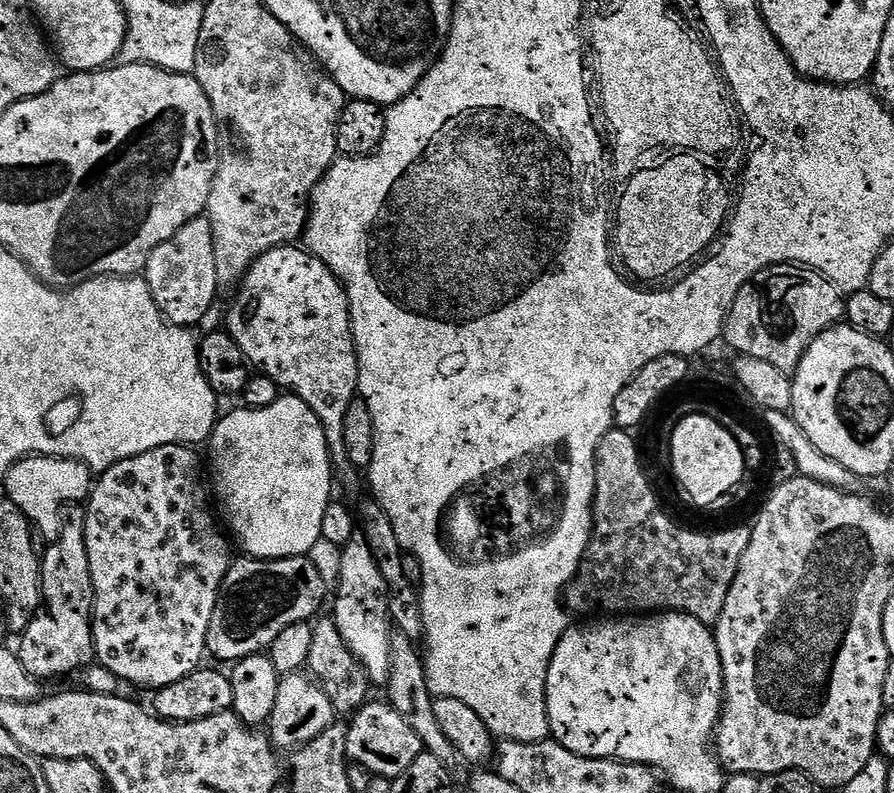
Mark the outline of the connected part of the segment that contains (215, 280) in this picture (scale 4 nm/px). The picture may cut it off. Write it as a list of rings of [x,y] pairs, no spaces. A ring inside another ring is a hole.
[[[201,214],[194,220],[187,220],[173,236],[162,241],[148,256],[142,276],[147,280],[154,302],[168,323],[176,324],[180,328],[196,326],[196,323],[211,310],[212,303],[216,300],[216,288],[221,285],[214,258],[212,223],[208,221],[207,215]]]

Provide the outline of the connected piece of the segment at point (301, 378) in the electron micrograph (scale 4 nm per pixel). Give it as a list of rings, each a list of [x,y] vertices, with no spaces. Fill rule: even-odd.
[[[281,246],[263,252],[246,269],[236,290],[226,331],[244,351],[245,361],[253,369],[261,368],[274,383],[281,384],[284,390],[306,402],[316,416],[336,416],[336,424],[342,426],[346,422],[346,410],[350,402],[357,399],[360,386],[360,367],[352,337],[352,313],[344,285],[307,247]]]

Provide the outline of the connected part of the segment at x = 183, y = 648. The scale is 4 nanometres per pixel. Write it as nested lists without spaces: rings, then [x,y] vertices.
[[[167,444],[161,448],[120,460],[114,466],[110,466],[105,472],[99,473],[98,479],[93,483],[91,493],[86,501],[88,509],[85,510],[84,521],[82,521],[84,545],[88,555],[94,597],[90,621],[90,641],[92,640],[93,646],[91,645],[91,647],[94,649],[95,659],[98,664],[100,660],[101,666],[106,671],[113,672],[118,679],[129,680],[132,684],[141,684],[142,687],[149,688],[149,690],[164,688],[168,684],[176,682],[178,678],[189,676],[201,667],[203,660],[200,659],[205,659],[208,646],[206,634],[210,630],[210,618],[214,614],[220,583],[230,563],[229,537],[222,531],[218,520],[218,525],[216,525],[216,520],[212,517],[211,510],[208,509],[208,496],[204,493],[203,482],[200,481],[200,464],[192,452],[195,451],[183,444]]]

